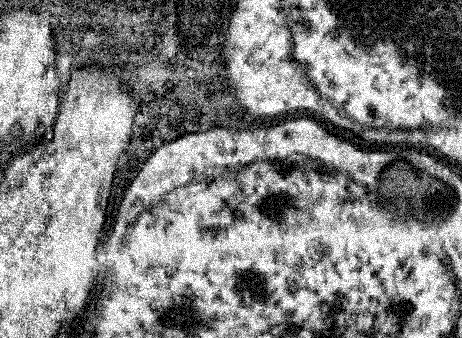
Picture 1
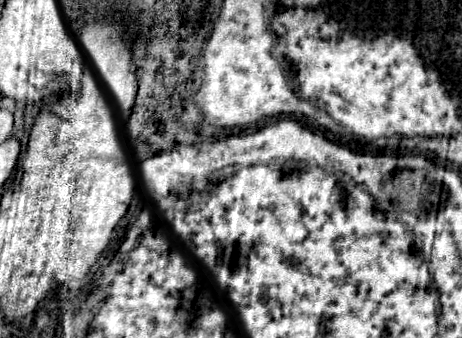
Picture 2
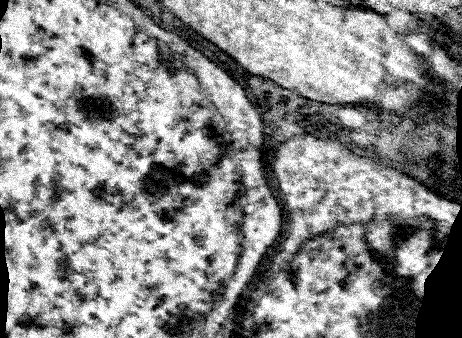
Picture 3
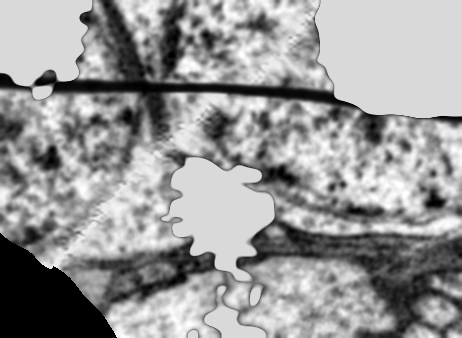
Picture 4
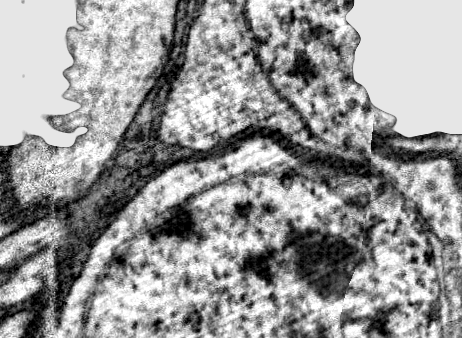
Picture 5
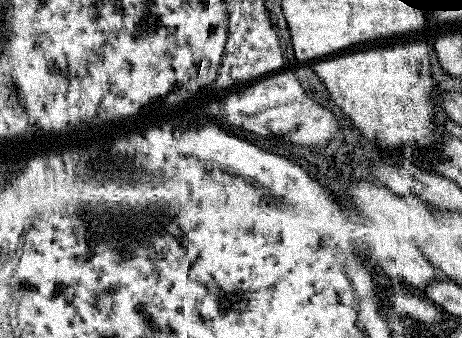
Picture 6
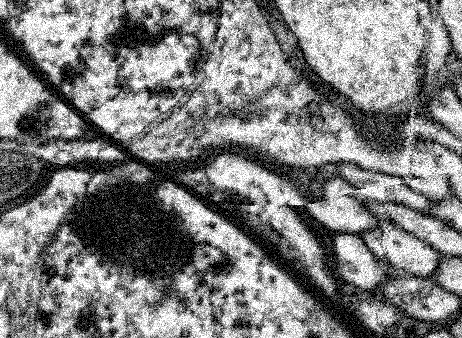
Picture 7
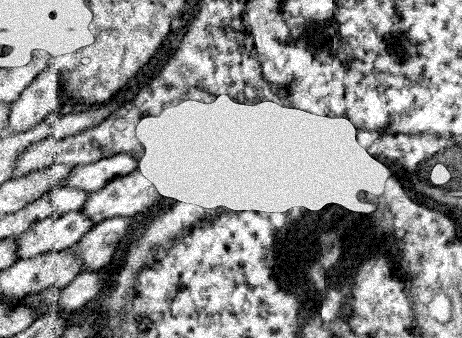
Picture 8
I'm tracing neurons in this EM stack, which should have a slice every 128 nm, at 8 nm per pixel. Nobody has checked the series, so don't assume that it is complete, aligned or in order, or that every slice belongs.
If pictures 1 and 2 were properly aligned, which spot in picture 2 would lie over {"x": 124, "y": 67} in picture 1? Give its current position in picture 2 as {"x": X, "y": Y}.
{"x": 115, "y": 73}

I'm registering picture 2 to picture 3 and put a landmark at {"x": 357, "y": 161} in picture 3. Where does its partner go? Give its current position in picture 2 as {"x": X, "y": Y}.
{"x": 200, "y": 50}

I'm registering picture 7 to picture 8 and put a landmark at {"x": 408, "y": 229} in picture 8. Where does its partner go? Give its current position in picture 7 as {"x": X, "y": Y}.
{"x": 54, "y": 227}

